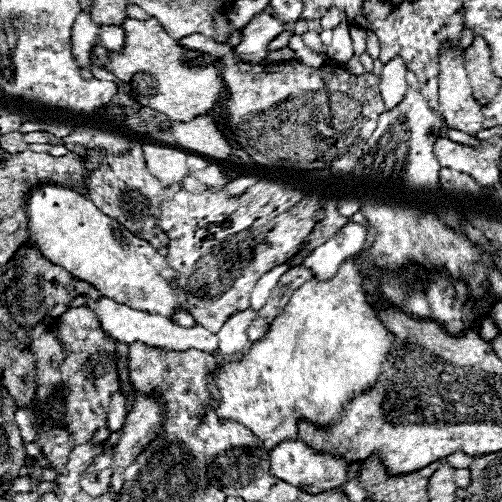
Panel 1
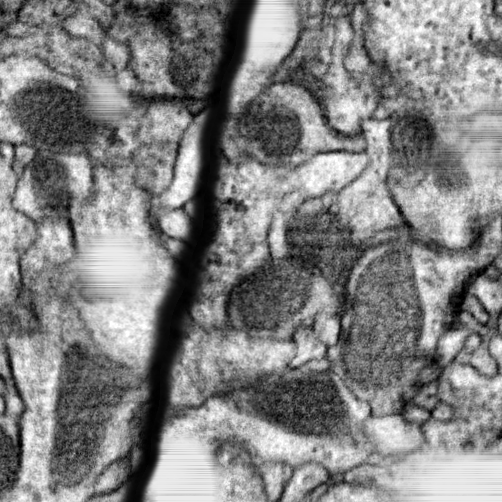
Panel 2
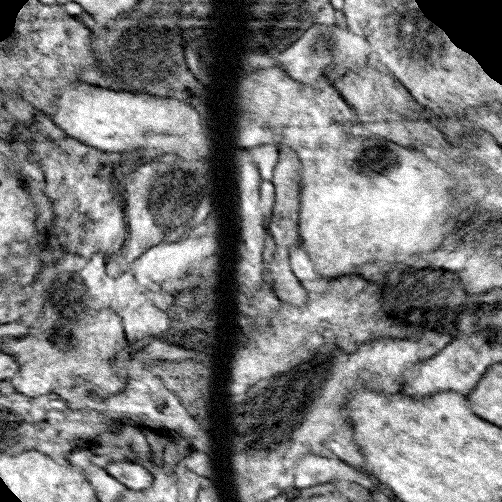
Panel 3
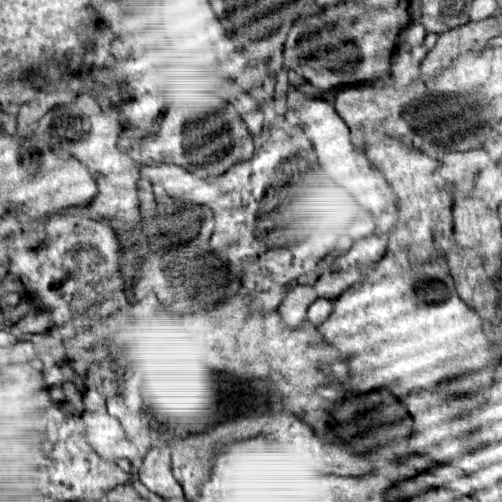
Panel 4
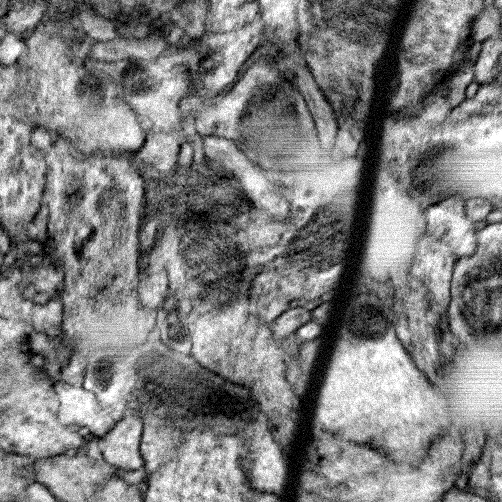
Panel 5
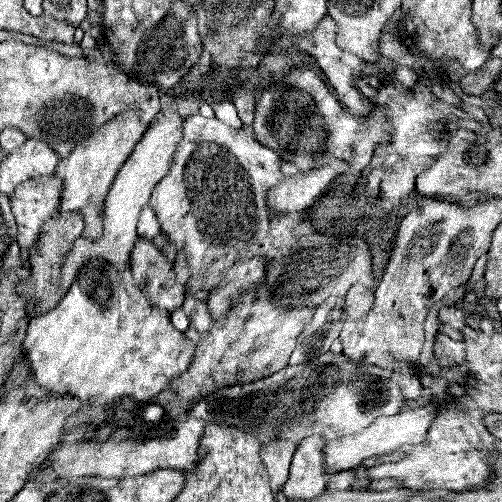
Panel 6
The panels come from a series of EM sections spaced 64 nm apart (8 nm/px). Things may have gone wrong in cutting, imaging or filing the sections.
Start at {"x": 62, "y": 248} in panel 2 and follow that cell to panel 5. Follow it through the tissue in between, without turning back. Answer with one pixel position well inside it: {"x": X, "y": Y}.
{"x": 430, "y": 263}

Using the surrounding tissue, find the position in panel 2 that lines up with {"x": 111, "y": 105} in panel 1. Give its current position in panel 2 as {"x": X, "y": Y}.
{"x": 432, "y": 144}

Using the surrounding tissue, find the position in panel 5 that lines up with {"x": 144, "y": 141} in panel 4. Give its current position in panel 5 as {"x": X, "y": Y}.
{"x": 203, "y": 109}

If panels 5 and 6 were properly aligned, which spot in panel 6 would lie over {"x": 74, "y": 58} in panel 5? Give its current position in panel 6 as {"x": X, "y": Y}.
{"x": 496, "y": 139}

